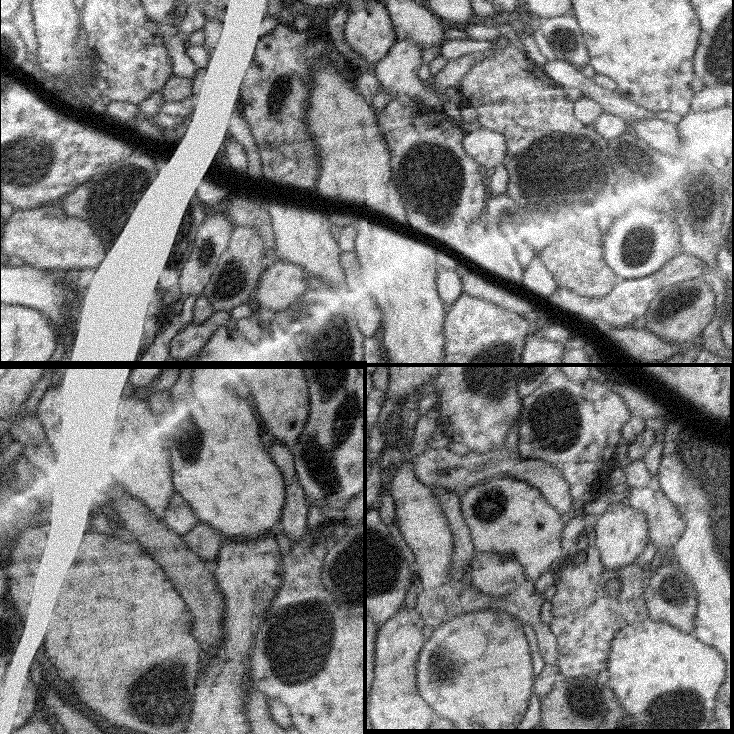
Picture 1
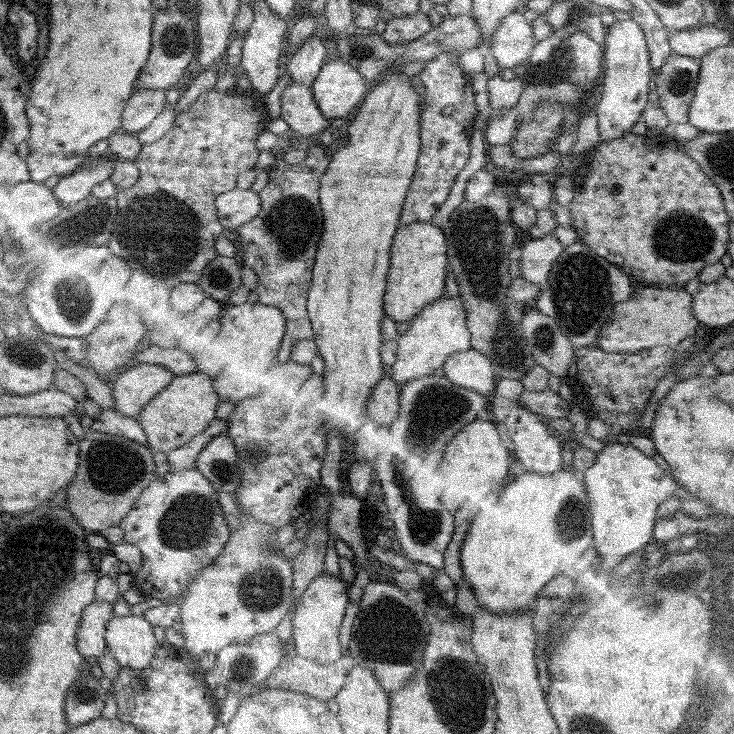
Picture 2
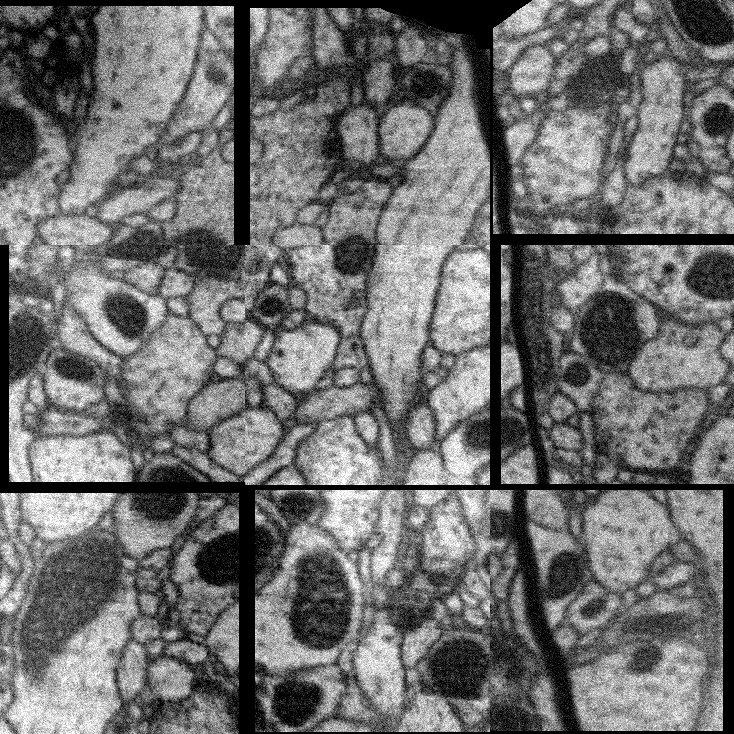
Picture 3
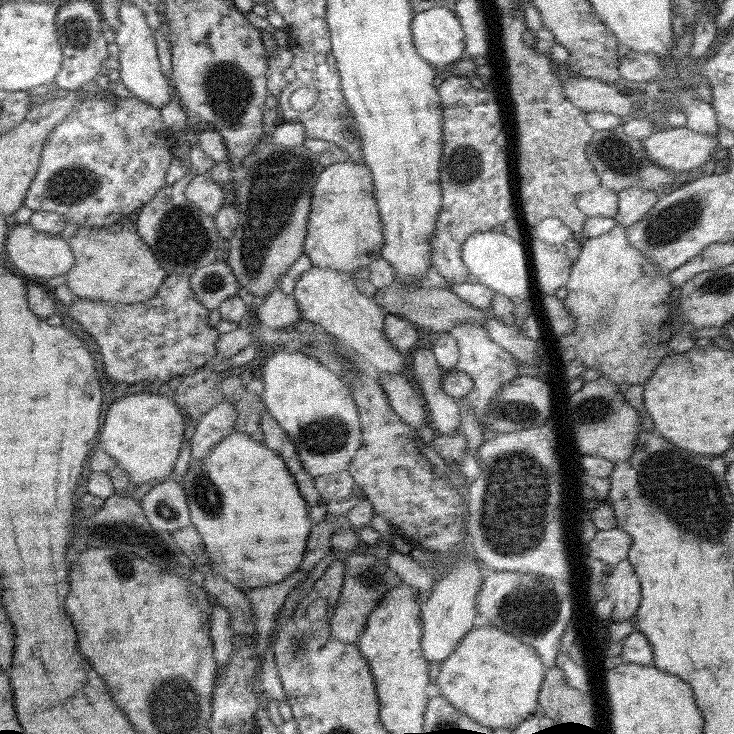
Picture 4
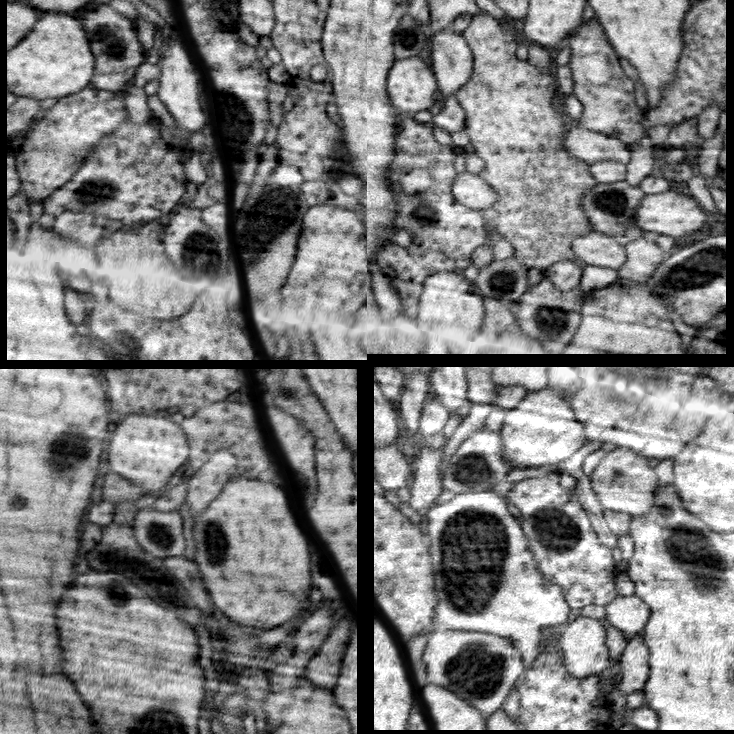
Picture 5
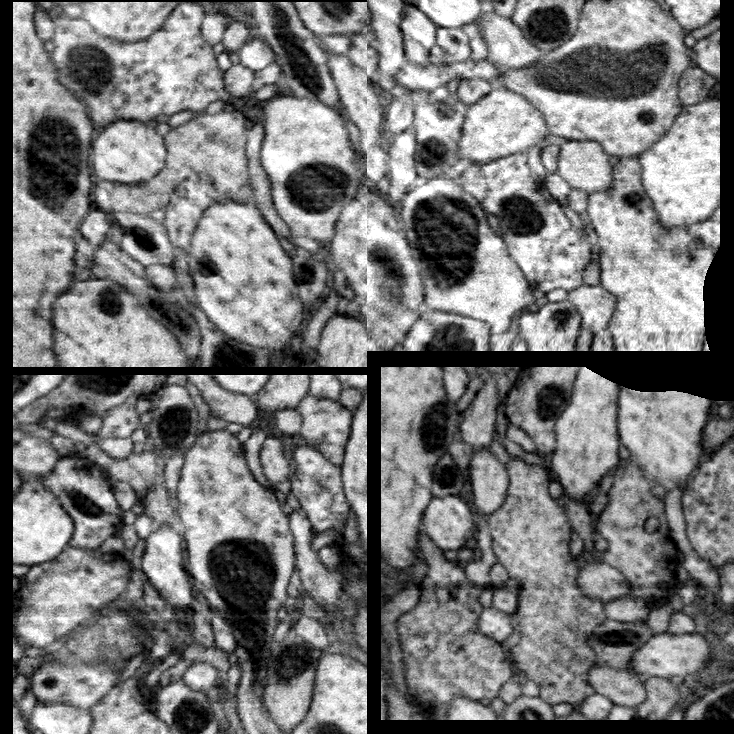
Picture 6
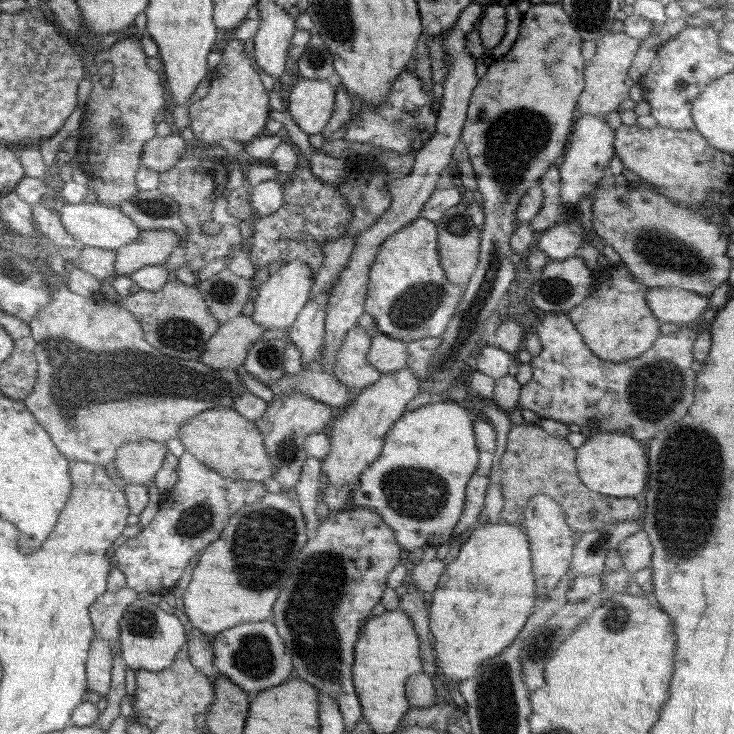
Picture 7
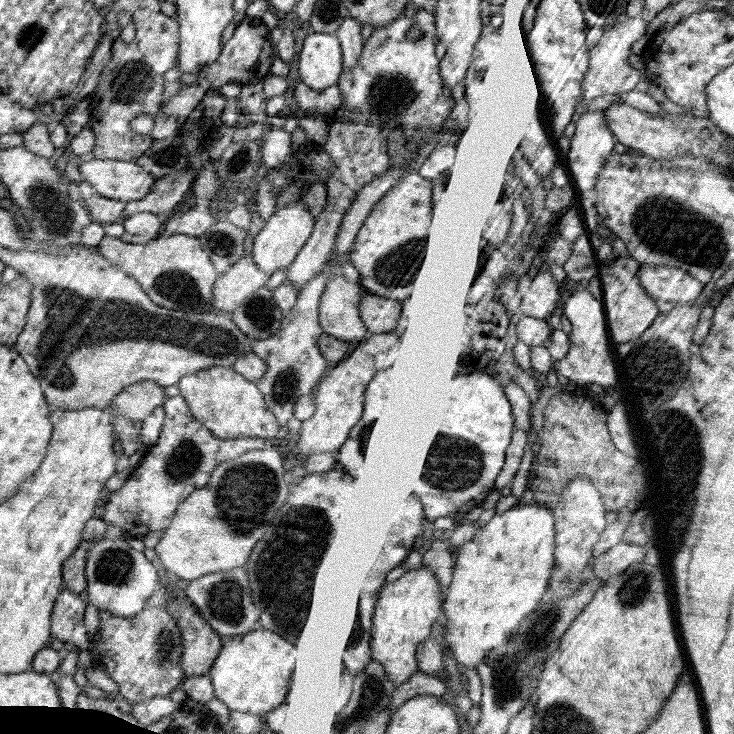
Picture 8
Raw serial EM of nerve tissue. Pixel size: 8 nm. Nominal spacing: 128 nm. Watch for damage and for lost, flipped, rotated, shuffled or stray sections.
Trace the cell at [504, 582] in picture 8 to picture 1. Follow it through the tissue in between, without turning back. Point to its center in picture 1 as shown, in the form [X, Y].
[218, 463]

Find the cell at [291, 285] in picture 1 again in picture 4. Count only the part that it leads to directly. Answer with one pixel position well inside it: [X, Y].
[280, 310]

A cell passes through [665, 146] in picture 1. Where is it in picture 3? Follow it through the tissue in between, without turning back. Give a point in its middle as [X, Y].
[129, 200]

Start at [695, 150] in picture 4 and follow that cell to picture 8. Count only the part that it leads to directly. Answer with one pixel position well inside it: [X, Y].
[116, 180]

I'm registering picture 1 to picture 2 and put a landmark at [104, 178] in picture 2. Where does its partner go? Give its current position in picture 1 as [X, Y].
[613, 116]

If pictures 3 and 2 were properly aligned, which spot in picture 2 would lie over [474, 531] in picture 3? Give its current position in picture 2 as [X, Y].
[403, 495]

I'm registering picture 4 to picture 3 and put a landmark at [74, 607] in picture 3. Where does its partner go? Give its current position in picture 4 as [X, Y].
[687, 519]

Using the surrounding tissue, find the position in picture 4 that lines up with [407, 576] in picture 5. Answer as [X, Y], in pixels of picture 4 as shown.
[450, 517]

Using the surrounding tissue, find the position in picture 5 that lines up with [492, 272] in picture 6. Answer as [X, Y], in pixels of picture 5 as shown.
[523, 585]

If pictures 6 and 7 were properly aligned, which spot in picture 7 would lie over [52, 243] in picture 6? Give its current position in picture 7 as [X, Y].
[683, 563]

